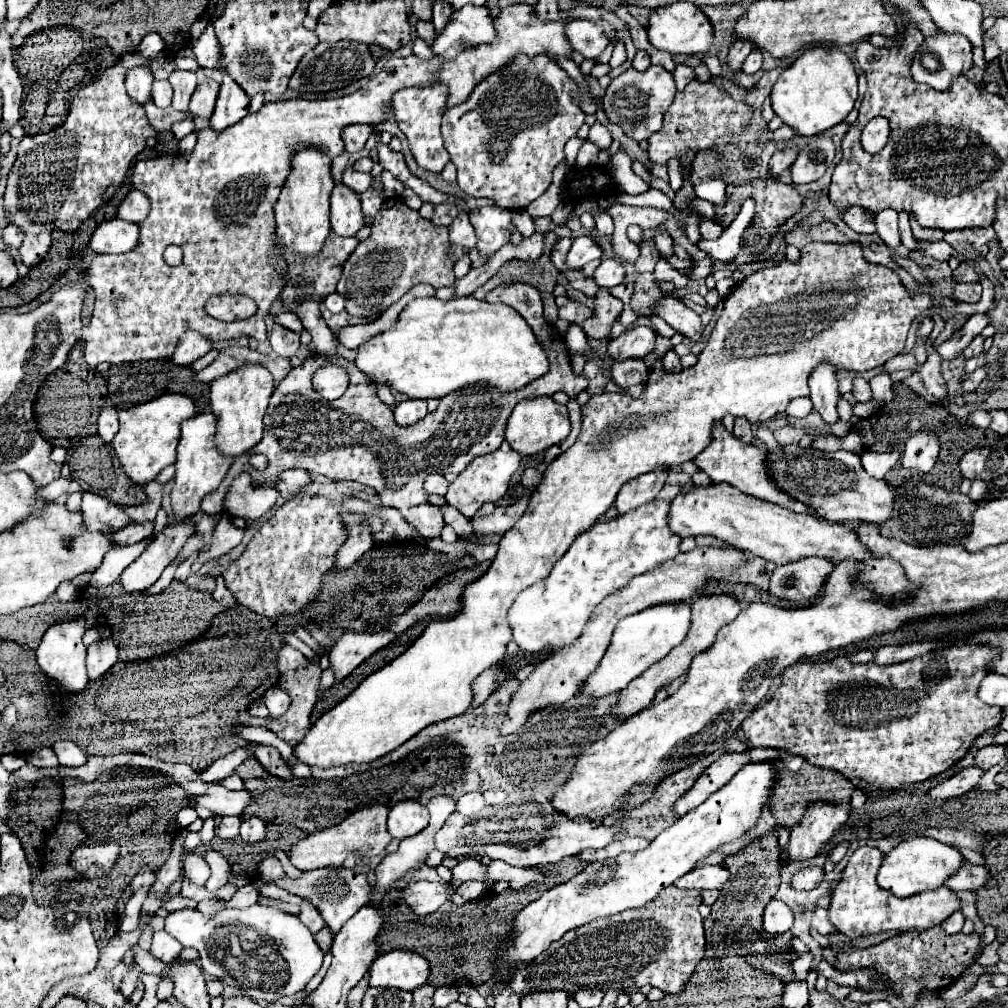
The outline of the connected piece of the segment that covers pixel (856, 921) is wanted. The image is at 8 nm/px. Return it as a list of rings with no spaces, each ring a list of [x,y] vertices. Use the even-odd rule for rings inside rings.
[[[859,847],[845,871],[843,871],[843,879],[837,885],[837,889],[833,891],[833,901],[829,905],[829,921],[835,925],[835,929],[843,935],[847,935],[849,939],[857,939],[863,935],[877,935],[883,931],[925,931],[931,929],[935,925],[941,925],[953,911],[959,909],[959,899],[957,895],[947,889],[933,889],[933,891],[925,891],[907,899],[899,899],[883,889],[877,887],[875,883],[875,871],[879,871],[879,865],[883,861],[885,853],[881,853],[879,849],[871,849],[871,847]]]

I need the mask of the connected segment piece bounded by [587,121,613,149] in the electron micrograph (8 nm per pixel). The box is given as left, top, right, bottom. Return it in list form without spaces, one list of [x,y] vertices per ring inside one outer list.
[[[599,121],[591,127],[591,131],[589,131],[589,137],[587,137],[591,143],[595,143],[595,145],[599,145],[599,149],[607,149],[609,145],[611,145],[611,133],[609,133],[609,129],[607,127],[603,127]]]

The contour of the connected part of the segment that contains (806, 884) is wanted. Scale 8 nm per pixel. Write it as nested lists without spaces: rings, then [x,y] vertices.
[[[819,865],[805,867],[799,873],[795,873],[793,889],[815,889],[823,881],[823,875],[825,875],[825,871]]]

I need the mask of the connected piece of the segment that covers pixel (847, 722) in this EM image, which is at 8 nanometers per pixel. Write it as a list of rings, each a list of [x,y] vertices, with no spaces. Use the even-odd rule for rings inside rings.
[[[953,645],[947,649],[937,649],[931,653],[925,653],[921,657],[915,657],[911,661],[903,661],[903,663],[893,663],[893,665],[875,665],[875,663],[851,663],[847,657],[835,657],[833,661],[801,661],[795,663],[791,667],[787,667],[781,675],[781,685],[779,689],[773,693],[773,697],[769,701],[765,701],[761,707],[757,707],[751,715],[745,717],[745,721],[741,723],[741,729],[745,731],[747,739],[751,745],[755,747],[771,747],[771,749],[783,749],[787,753],[799,755],[803,757],[807,763],[823,767],[823,769],[833,769],[843,773],[857,789],[869,793],[875,789],[883,789],[883,791],[891,791],[891,789],[903,789],[911,783],[919,783],[925,781],[929,777],[935,777],[943,771],[947,771],[949,767],[953,767],[957,761],[961,761],[965,757],[965,753],[969,751],[971,743],[985,733],[987,729],[993,729],[995,725],[999,725],[1003,709],[999,707],[991,707],[985,705],[983,701],[979,701],[977,697],[977,689],[983,681],[983,677],[987,675],[985,667],[987,663],[995,657],[995,649],[985,647],[985,645]]]

